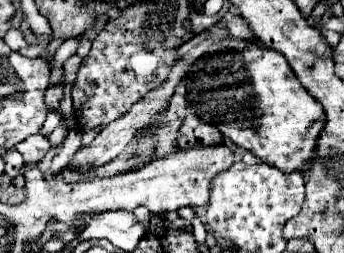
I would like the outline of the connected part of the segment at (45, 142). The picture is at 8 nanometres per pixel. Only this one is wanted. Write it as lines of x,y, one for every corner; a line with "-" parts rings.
39,133
31,135
29,139
25,139
17,145
17,151
23,155
25,163
29,163
29,165
43,161
43,157
47,155
49,149
53,149
53,143
45,135
39,135

